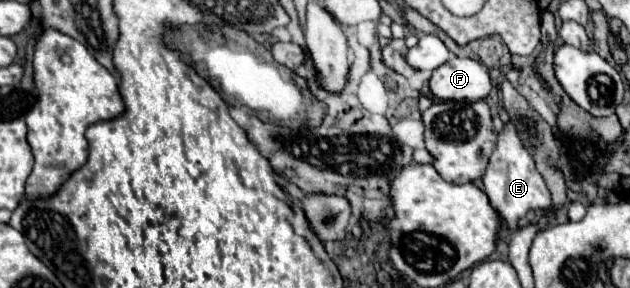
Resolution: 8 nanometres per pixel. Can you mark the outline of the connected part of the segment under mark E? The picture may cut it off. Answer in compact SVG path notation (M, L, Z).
M507 122L503 132L497 136L497 148L493 150L493 154L489 158L489 166L483 176L483 184L485 184L485 194L489 198L489 204L495 208L499 220L503 222L497 232L497 240L495 240L497 244L501 244L511 232L517 230L517 220L523 218L529 210L551 208L551 194L547 190L547 184L545 184L543 176L537 172L531 154L521 144L513 122Z

